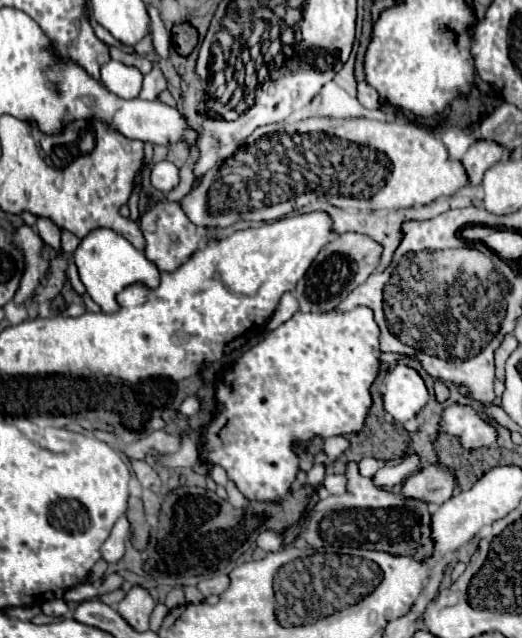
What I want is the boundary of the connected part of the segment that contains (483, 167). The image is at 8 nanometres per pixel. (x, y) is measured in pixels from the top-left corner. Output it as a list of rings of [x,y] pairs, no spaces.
[[[473,141],[473,145],[461,159],[465,173],[469,177],[469,185],[471,187],[479,185],[483,181],[485,171],[491,169],[491,165],[495,165],[497,161],[501,161],[503,155],[505,151],[501,145],[495,145],[491,141]]]

